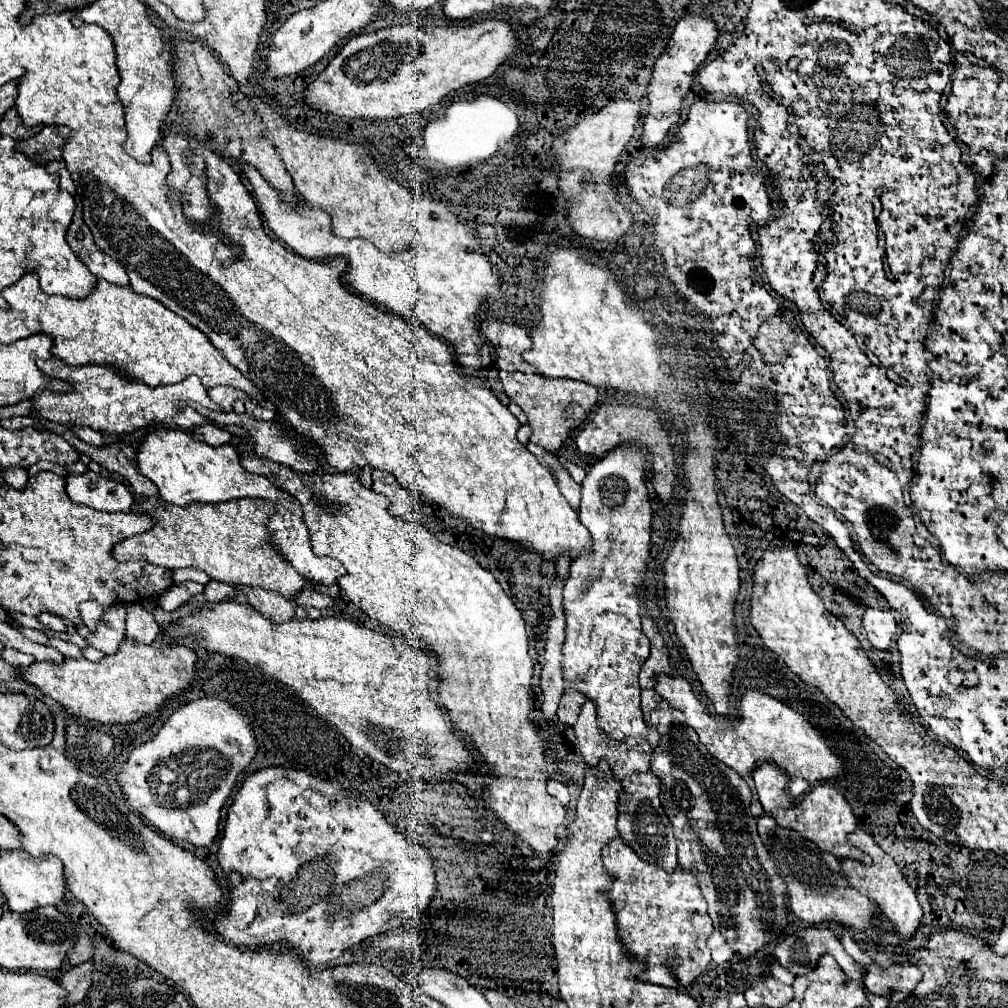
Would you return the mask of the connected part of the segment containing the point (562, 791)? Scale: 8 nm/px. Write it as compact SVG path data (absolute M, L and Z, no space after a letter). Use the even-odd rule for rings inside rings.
M549 777L547 779L547 791L553 795L553 797L557 797L565 807L569 805L569 789L563 785L563 783L559 783L559 781L555 781L553 777Z

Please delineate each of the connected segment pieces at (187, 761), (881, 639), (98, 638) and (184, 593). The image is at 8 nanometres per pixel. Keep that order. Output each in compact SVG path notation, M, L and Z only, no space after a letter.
M199 699L181 705L159 733L131 751L123 771L117 775L117 783L129 801L129 805L139 811L151 825L175 841L187 841L197 847L207 847L217 835L217 825L221 819L221 807L235 787L237 777L249 765L257 753L257 743L253 729L235 707L221 699Z
M865 609L863 625L875 649L885 649L885 645L889 645L889 639L893 639L897 631L893 615L889 611L879 611L879 609Z
M121 603L105 609L105 617L97 621L97 629L89 631L87 643L103 653L113 653L125 635L125 607Z
M187 581L181 585L171 585L167 591L163 591L163 595L159 595L159 607L163 607L165 611L175 611L177 607L185 605L193 595L201 593L205 587L195 583L195 581Z

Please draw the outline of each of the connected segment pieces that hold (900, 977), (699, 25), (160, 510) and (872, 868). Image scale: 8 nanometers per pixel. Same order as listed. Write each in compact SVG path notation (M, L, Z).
M869 965L863 983L867 991L881 991L881 995L891 997L891 1007L897 1007L899 1001L909 997L917 983L921 981L921 971L915 965Z
M685 15L677 23L673 37L667 43L665 53L655 61L653 71L651 71L651 79L649 79L649 87L647 87L649 109L643 119L643 135L641 135L641 141L645 147L657 147L663 141L663 137L667 135L667 131L679 121L681 101L693 83L695 69L707 59L707 53L713 49L717 37L719 37L719 31L717 31L717 25L713 23L713 19Z
M133 497L133 513L149 515L155 525L141 533L123 539L113 547L117 561L143 559L165 569L195 567L205 571L211 579L235 585L251 585L275 591L283 599L293 599L303 587L305 579L279 555L265 557L269 539L267 519L273 511L271 501L265 499L233 499L225 503L191 503L187 507L159 503L157 497Z
M857 829L853 831L851 835L847 835L847 839L859 849L863 851L865 855L869 855L873 859L873 863L867 867L867 865L861 865L859 861L853 861L853 859L843 859L841 861L841 871L847 875L847 881L851 887L855 887L857 891L863 891L877 907L879 911L885 915L887 921L893 923L895 931L903 937L903 939L909 939L915 935L919 923L921 923L921 905L917 901L917 895L915 891L907 885L903 873L899 871L899 867L895 865L895 861L873 841L871 835L867 835L863 829Z

